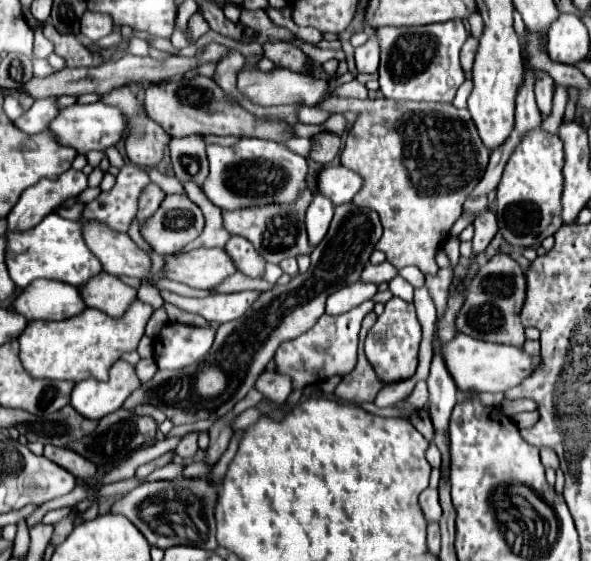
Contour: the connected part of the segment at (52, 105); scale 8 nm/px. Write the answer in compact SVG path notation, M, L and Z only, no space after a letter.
M45 97L37 99L31 109L17 121L17 127L25 133L41 133L49 127L53 117L57 117L59 107L57 107L57 97Z

